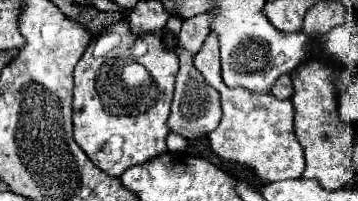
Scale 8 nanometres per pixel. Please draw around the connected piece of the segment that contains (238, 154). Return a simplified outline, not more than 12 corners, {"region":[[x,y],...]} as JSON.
{"region":[[218,34],[194,66],[222,96],[212,152],[262,182],[300,178],[292,102],[220,80]]}

